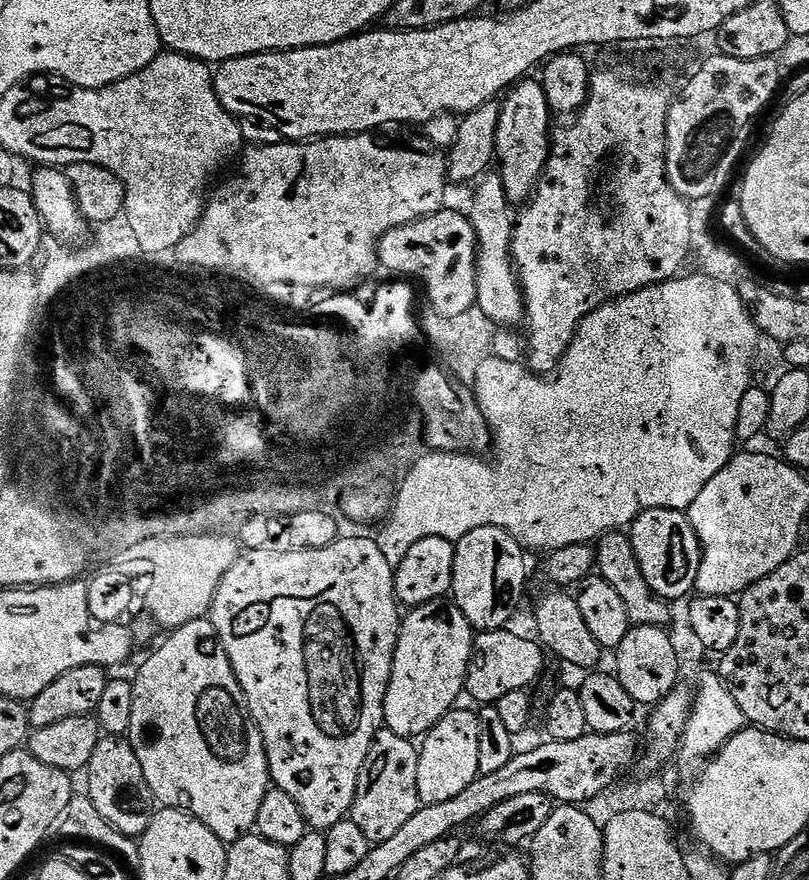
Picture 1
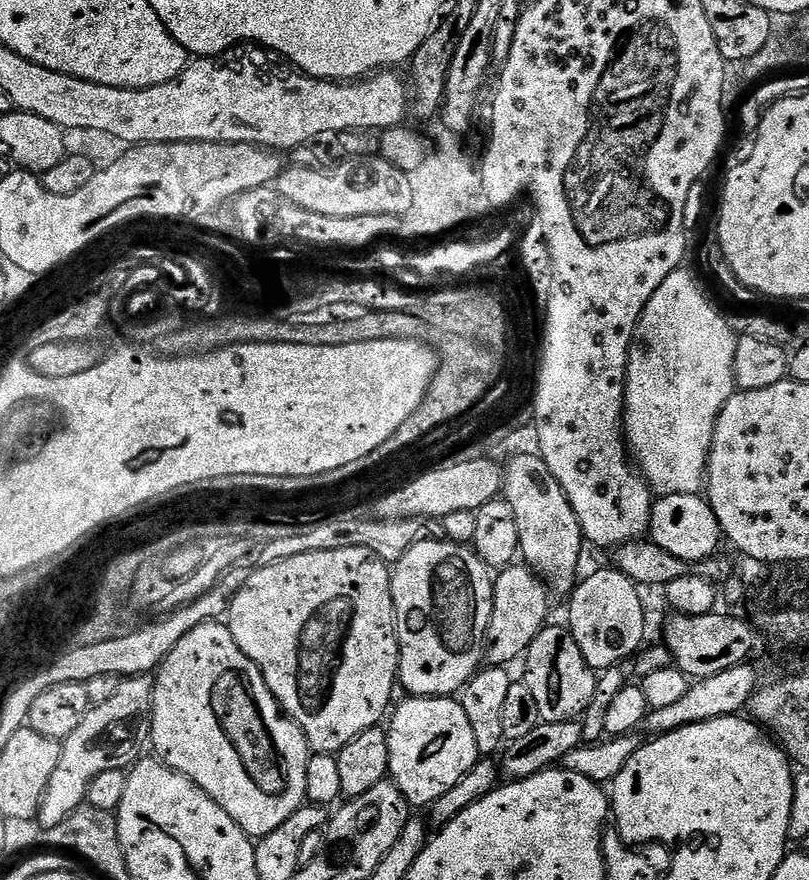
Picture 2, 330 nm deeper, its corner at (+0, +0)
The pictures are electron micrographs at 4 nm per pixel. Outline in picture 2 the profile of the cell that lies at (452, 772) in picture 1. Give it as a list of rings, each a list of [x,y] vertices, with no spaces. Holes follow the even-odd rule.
[[[413,696],[404,698],[404,701],[398,704],[386,724],[390,746],[388,774],[392,783],[396,784],[401,794],[408,799],[409,805],[430,806],[435,800],[442,798],[446,790],[454,790],[454,786],[458,786],[458,782],[462,782],[465,774],[481,759],[478,742],[474,742],[474,730],[470,727],[466,710],[462,710],[459,699],[447,696]]]

